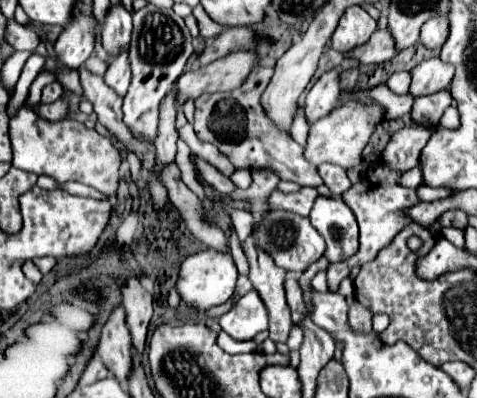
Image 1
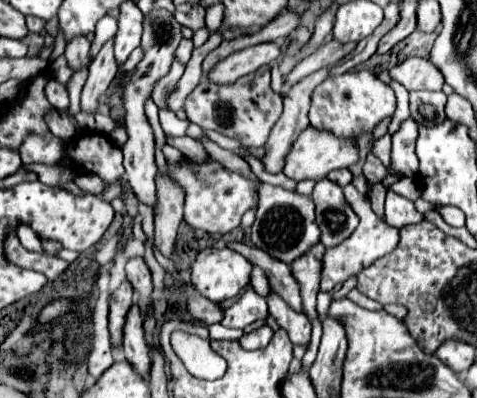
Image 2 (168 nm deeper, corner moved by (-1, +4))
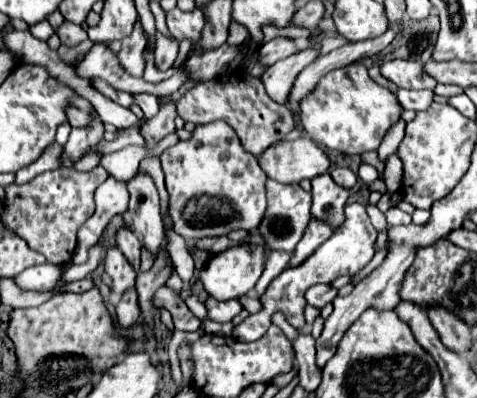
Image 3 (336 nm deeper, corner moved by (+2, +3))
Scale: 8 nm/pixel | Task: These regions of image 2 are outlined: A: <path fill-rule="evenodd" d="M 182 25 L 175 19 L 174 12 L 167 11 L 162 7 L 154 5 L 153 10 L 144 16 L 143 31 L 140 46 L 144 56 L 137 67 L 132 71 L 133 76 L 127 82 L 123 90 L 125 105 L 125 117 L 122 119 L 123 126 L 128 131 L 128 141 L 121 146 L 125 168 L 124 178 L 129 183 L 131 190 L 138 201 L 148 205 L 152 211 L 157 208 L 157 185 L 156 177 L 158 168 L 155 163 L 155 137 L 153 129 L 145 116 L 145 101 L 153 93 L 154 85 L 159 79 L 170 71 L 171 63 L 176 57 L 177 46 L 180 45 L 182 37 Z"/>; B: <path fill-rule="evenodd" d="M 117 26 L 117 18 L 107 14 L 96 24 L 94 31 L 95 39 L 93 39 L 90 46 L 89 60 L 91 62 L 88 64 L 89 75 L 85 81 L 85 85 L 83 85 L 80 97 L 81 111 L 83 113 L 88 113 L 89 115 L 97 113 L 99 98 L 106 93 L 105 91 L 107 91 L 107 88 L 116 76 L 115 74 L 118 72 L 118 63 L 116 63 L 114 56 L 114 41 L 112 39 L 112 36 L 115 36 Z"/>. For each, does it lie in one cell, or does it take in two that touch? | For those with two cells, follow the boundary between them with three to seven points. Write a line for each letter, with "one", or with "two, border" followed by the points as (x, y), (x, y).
A: one
B: two, border (111, 39), (109, 38), (102, 45), (91, 61)

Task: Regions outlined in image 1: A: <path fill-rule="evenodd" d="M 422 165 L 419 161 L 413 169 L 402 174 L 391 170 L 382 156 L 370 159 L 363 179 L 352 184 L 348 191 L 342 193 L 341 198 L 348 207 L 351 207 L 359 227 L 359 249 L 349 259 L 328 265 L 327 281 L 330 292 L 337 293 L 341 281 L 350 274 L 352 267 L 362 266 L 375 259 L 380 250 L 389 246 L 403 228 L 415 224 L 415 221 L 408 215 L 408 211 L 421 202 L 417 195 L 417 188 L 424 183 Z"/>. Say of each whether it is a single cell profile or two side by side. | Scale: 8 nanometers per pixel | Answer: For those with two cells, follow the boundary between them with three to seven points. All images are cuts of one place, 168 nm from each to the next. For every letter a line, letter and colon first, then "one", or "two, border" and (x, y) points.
A: two, border (402, 174), (398, 181), (403, 186), (416, 189)

